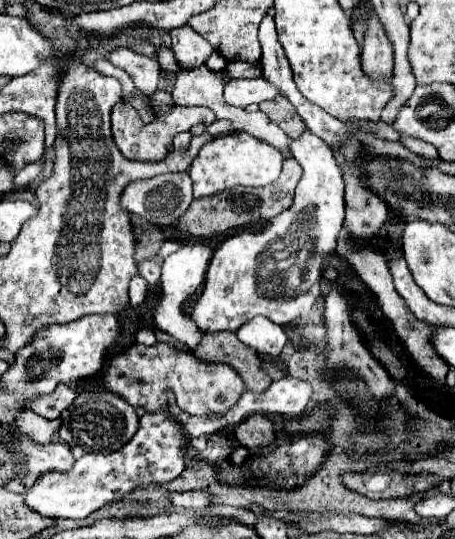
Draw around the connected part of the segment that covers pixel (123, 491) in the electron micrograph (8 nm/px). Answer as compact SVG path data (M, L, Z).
M169 405L157 411L145 411L141 415L141 427L137 435L119 451L111 455L81 455L73 471L69 473L49 473L35 481L31 489L25 489L25 503L41 515L47 517L69 517L85 519L101 507L121 501L127 493L145 487L149 483L169 483L181 475L185 469L185 447L189 435L183 425L171 415Z

